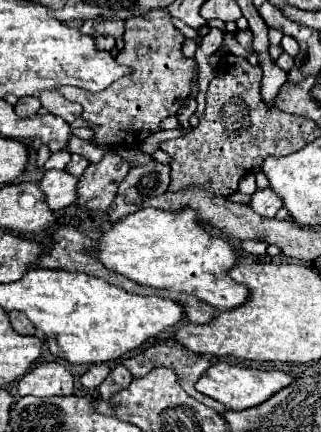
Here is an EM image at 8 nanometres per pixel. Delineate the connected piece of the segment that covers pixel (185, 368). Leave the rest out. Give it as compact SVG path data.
M156 344L156 346L146 348L146 350L140 352L138 356L132 356L132 358L124 360L122 364L132 372L134 378L142 378L142 376L146 376L148 372L152 372L152 370L158 368L158 366L170 368L170 370L176 372L180 386L182 386L192 398L196 398L198 402L206 404L208 408L214 408L218 414L222 414L222 412L226 410L220 402L216 402L216 400L212 400L212 398L208 398L208 396L196 392L194 384L196 384L196 380L200 378L200 374L204 374L204 372L210 368L210 360L206 360L206 358L202 358L202 356L198 356L198 354L194 354L194 352L188 350L188 348Z

